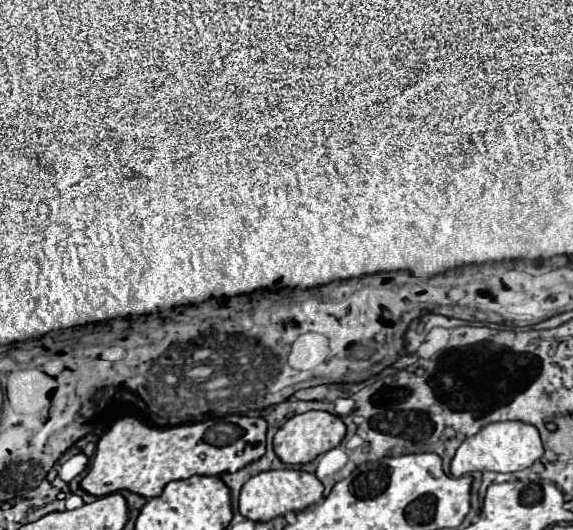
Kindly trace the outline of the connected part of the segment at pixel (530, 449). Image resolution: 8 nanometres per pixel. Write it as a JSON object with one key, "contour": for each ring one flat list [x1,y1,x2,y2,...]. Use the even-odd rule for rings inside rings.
{"contour":[[518,420,492,422,492,424,484,426,478,434,468,436,462,442,456,456,452,458,450,472,452,472,452,476,464,476,464,474,470,474,476,470,480,470,480,472,484,472,484,470,518,472,518,470,532,466,542,454,544,454,544,448,542,448,542,440,540,440,536,426,524,424]]}

